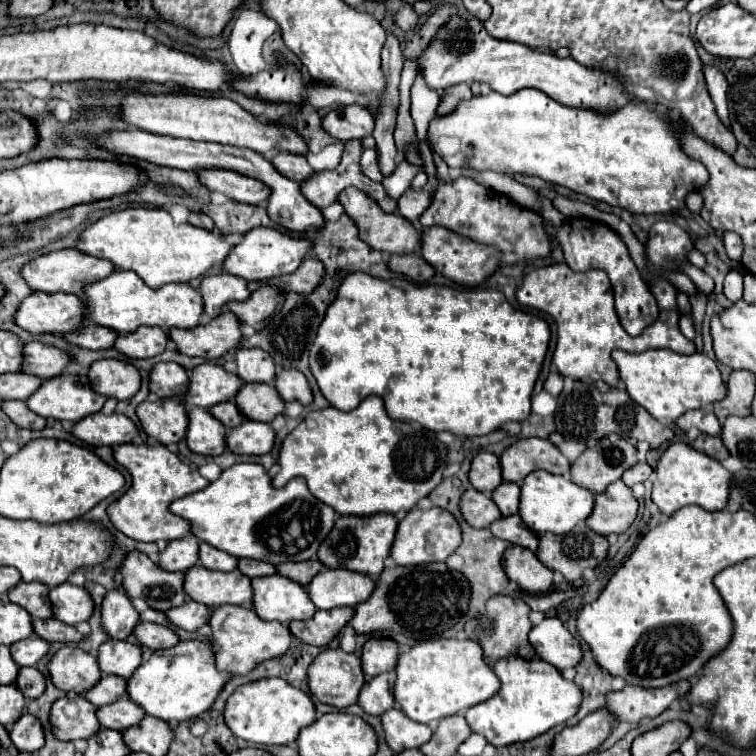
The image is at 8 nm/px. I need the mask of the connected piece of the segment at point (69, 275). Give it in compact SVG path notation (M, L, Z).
M62 249L62 251L52 251L52 253L46 253L46 255L40 255L32 261L28 261L20 269L20 275L32 291L44 291L44 293L62 291L62 293L80 295L80 291L86 283L94 283L98 279L104 279L106 275L110 275L112 269L114 269L114 265L106 263L106 259L82 255L80 251L74 251L74 249Z

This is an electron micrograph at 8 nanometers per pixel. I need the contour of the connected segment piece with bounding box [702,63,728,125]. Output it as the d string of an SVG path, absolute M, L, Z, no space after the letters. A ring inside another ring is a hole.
M702 63L702 71L708 83L708 91L710 97L716 105L718 117L724 121L724 125L728 125L728 107L726 107L726 77L722 75L722 71L718 71L718 67Z

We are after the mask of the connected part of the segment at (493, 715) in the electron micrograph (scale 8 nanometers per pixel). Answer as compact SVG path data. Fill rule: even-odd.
M506 657L494 665L494 673L500 679L500 689L494 697L478 703L466 711L466 723L474 733L484 733L486 741L494 747L506 747L510 743L534 739L548 729L566 723L578 711L578 687L566 681L556 667L542 659Z

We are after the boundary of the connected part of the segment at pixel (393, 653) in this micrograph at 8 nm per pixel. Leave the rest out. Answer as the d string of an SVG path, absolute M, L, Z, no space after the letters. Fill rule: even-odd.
M370 637L362 647L362 671L366 679L372 679L378 673L392 671L398 661L398 645L392 639Z

